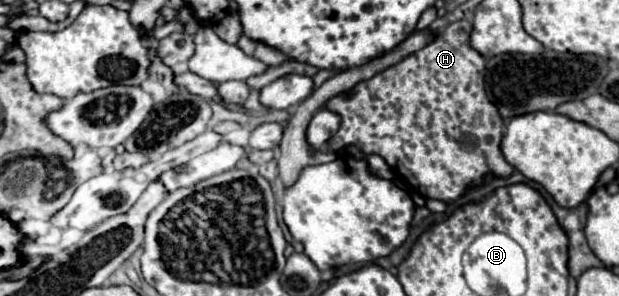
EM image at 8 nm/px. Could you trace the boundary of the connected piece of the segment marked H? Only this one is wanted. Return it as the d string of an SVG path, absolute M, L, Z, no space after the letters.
M469 20L453 22L423 50L413 52L399 64L359 82L351 90L351 98L345 94L331 98L325 106L341 116L341 128L327 142L329 152L343 146L357 146L363 154L379 154L389 168L403 176L421 196L441 202L457 202L469 188L481 186L485 174L509 178L513 166L503 158L499 146L505 124L499 110L495 110L495 104L489 102L485 94L485 58L471 48L471 30L473 24Z

